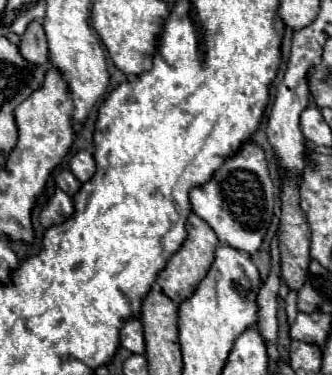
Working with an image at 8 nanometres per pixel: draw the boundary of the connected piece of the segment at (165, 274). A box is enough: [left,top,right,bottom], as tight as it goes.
[157,214,219,304]

